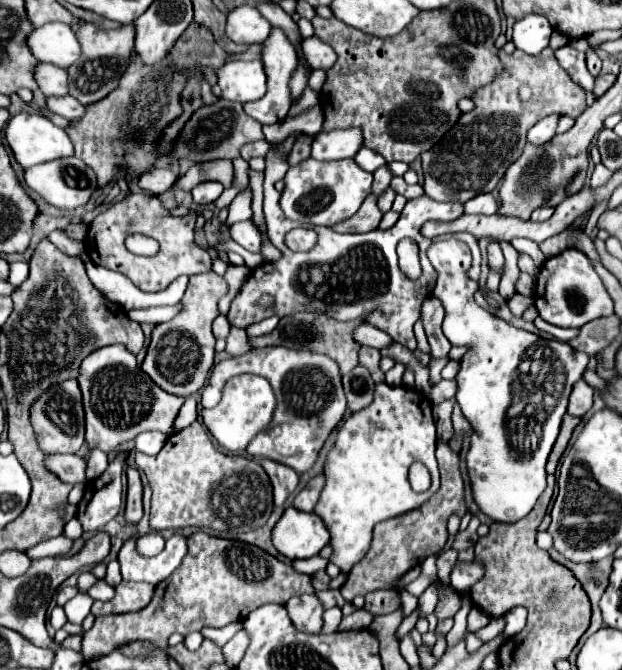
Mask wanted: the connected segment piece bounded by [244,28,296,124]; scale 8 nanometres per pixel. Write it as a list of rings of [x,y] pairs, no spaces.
[[[272,28],[270,36],[262,42],[262,64],[264,64],[264,72],[268,78],[268,90],[264,94],[264,98],[260,100],[252,100],[244,104],[244,112],[248,116],[252,116],[254,120],[258,120],[260,124],[274,124],[286,118],[288,110],[290,110],[290,94],[288,94],[288,80],[292,76],[292,68],[296,68],[296,50],[292,46],[292,42],[288,40],[288,36],[284,34],[284,30],[280,28]]]

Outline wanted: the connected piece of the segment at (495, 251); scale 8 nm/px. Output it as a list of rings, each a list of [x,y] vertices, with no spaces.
[[[490,242],[488,244],[488,264],[492,270],[498,270],[502,274],[502,264],[504,264],[504,256],[502,256],[502,248],[498,242]]]

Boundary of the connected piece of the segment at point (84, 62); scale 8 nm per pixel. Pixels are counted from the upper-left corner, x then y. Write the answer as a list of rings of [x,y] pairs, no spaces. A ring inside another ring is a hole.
[[[82,24],[76,36],[82,48],[82,56],[78,58],[78,62],[66,68],[68,94],[82,104],[92,104],[108,96],[118,86],[118,80],[124,74],[130,54],[134,50],[134,24],[122,26],[120,30],[102,30],[102,28],[96,28],[94,24]]]

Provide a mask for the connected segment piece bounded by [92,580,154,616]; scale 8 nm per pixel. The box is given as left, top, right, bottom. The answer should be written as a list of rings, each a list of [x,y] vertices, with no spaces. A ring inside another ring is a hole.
[[[122,580],[116,586],[116,594],[108,602],[94,602],[92,604],[92,614],[102,616],[102,614],[122,614],[122,612],[136,612],[152,600],[154,586],[148,582],[126,582]]]

